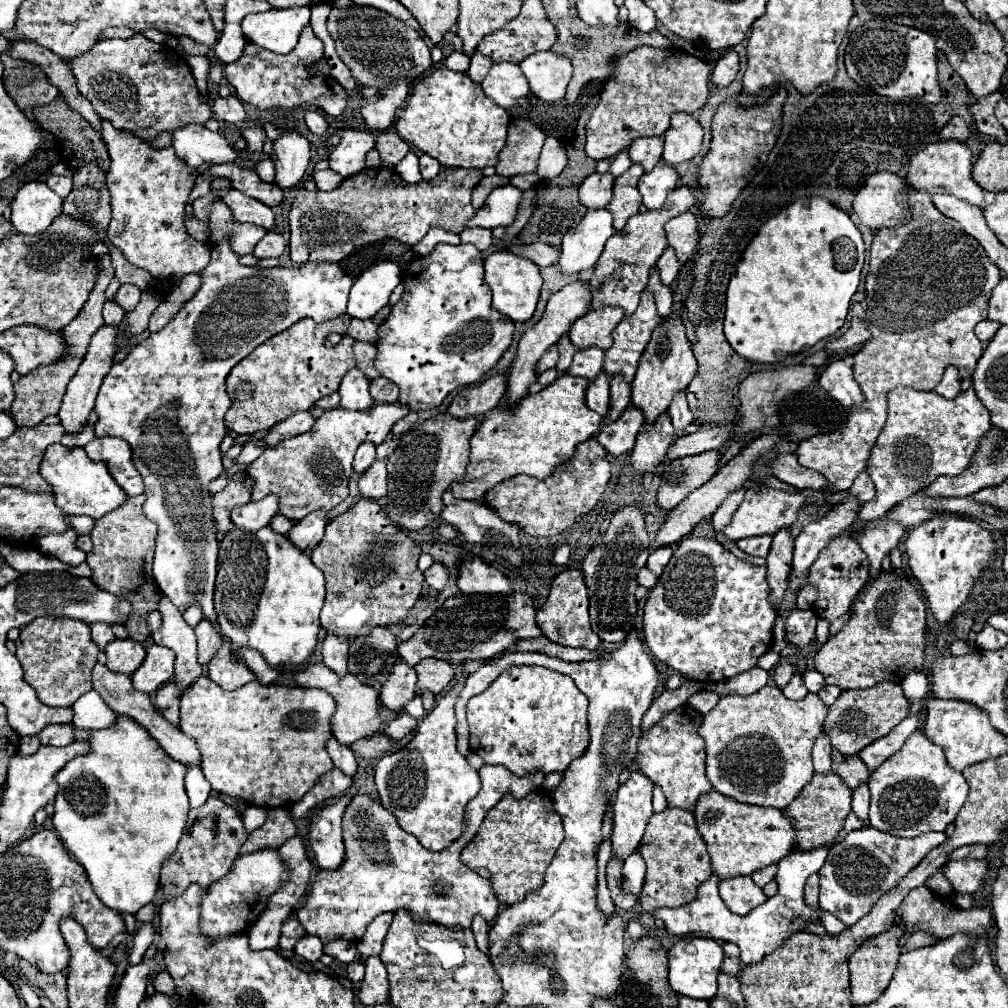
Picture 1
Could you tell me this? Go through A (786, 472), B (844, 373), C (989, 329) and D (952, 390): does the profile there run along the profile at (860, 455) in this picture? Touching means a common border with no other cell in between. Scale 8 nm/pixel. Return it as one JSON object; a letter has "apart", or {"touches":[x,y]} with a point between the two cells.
{"A":{"touches":[814,470]},"B":{"touches":[861,391]},"C":{"touches":[974,327]},"D":{"touches":[943,372]}}

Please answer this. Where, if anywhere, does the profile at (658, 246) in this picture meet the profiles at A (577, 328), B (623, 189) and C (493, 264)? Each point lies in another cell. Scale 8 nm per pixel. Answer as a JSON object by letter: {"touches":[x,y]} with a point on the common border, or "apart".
{"A":{"touches":[610,306]},"B":{"touches":[627,221]},"C":"apart"}

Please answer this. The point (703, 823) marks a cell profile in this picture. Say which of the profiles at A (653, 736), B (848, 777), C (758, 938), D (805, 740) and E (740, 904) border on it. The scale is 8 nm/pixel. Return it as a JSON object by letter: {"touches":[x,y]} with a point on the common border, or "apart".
{"A":{"touches":[698,797]},"B":"apart","C":{"touches":[783,857]},"D":{"touches":[746,802]},"E":{"touches":[734,876]}}

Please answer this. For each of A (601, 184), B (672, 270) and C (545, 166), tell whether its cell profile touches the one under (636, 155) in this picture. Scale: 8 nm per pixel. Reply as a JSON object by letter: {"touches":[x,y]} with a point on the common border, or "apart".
{"A":"apart","B":"apart","C":"apart"}

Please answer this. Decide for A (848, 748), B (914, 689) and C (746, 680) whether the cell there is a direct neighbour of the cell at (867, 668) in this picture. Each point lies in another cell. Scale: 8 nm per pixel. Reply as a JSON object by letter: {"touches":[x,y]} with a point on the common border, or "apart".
{"A":{"touches":[873,686]},"B":{"touches":[910,673]},"C":"apart"}

